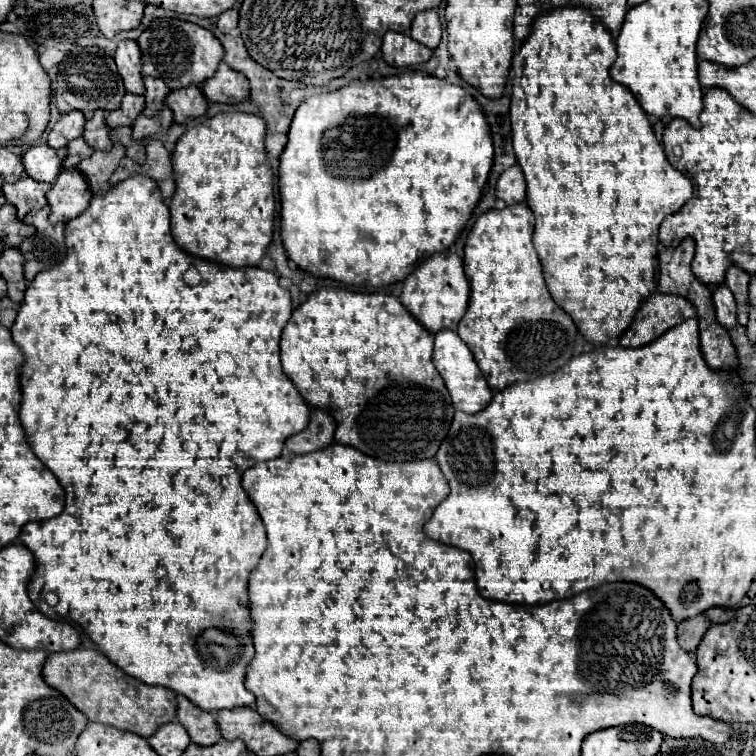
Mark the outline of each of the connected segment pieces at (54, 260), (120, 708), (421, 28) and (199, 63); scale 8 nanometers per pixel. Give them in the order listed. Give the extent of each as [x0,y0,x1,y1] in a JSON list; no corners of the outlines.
[[19,207,67,283],[43,647,177,737],[411,9,443,49],[137,19,223,89]]

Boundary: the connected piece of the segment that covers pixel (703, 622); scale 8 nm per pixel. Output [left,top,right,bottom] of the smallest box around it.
[677,615,711,653]

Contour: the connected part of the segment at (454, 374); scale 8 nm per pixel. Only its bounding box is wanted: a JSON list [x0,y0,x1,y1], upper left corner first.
[433,329,493,413]

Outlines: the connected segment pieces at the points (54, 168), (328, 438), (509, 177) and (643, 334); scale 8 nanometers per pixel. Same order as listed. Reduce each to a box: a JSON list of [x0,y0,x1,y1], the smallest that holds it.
[[23,145,63,183],[285,409,335,455],[497,165,525,205],[619,293,695,347]]

